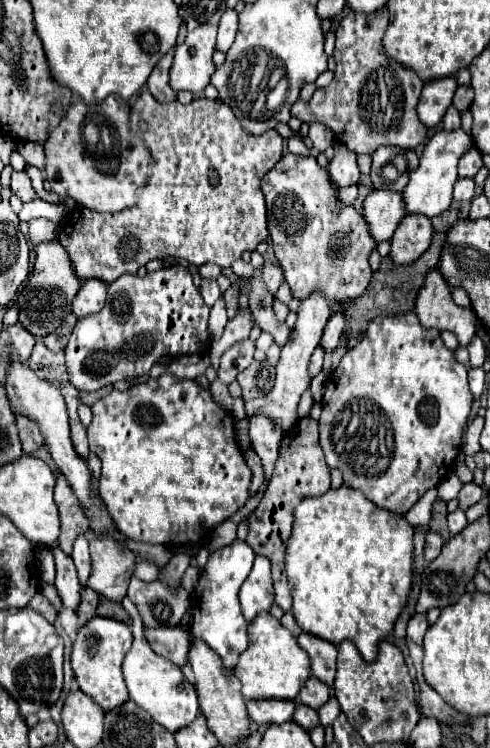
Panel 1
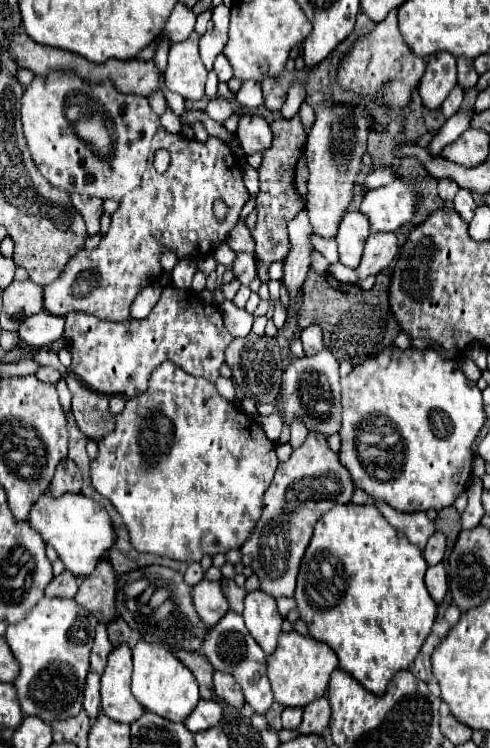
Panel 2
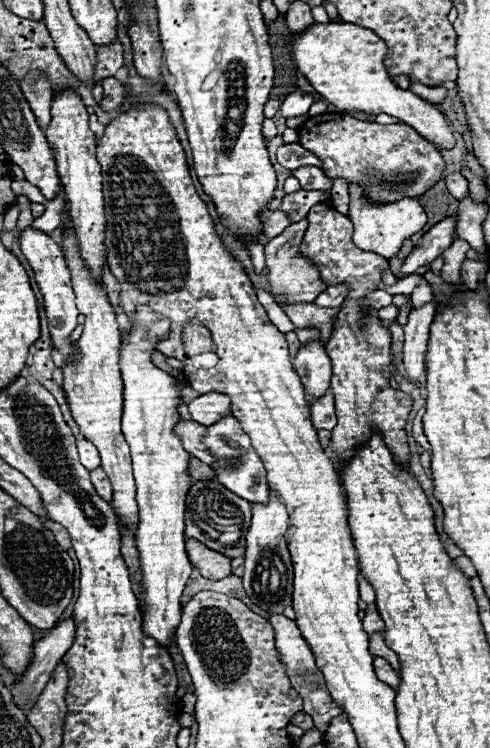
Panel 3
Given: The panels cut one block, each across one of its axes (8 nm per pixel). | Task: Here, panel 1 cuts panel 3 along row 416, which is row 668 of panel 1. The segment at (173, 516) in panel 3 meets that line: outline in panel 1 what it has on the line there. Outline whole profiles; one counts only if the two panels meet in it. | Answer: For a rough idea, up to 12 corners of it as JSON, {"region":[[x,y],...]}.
{"region":[[137,608],[124,682],[142,710],[176,732],[200,714],[196,688],[144,636]]}

